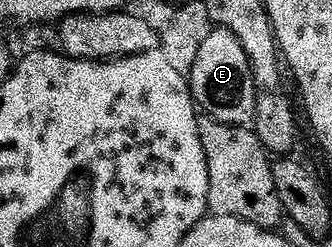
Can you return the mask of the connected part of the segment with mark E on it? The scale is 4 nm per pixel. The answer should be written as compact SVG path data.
M217 27L211 31L198 48L198 55L194 58L194 67L188 70L190 89L194 95L195 103L209 117L215 118L217 122L222 122L226 126L237 126L240 122L238 114L250 116L254 113L254 101L258 95L258 91L254 89L254 73L250 71L250 61L247 53L244 52L243 45L230 29Z

